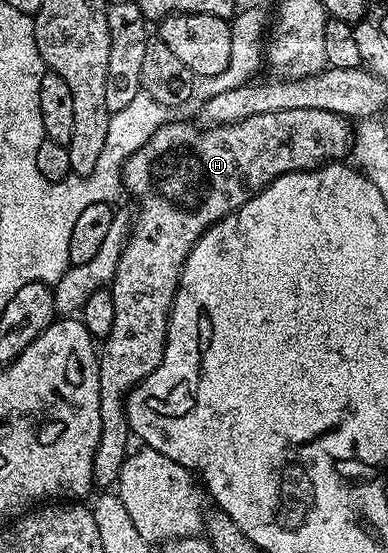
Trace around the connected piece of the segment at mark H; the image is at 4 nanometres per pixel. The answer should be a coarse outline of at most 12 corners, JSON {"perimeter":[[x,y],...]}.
{"perimeter":[[281,110],[162,124],[123,164],[131,234],[99,352],[99,486],[127,393],[161,366],[183,263],[290,172],[346,161],[352,121]]}

